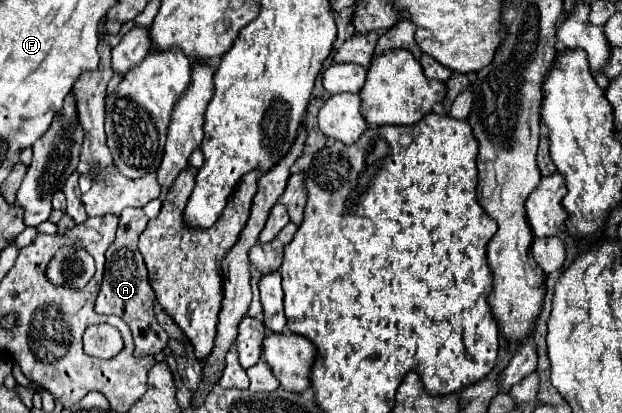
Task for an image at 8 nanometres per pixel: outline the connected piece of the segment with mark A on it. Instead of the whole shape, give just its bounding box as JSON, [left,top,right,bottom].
[95,208,169,356]

